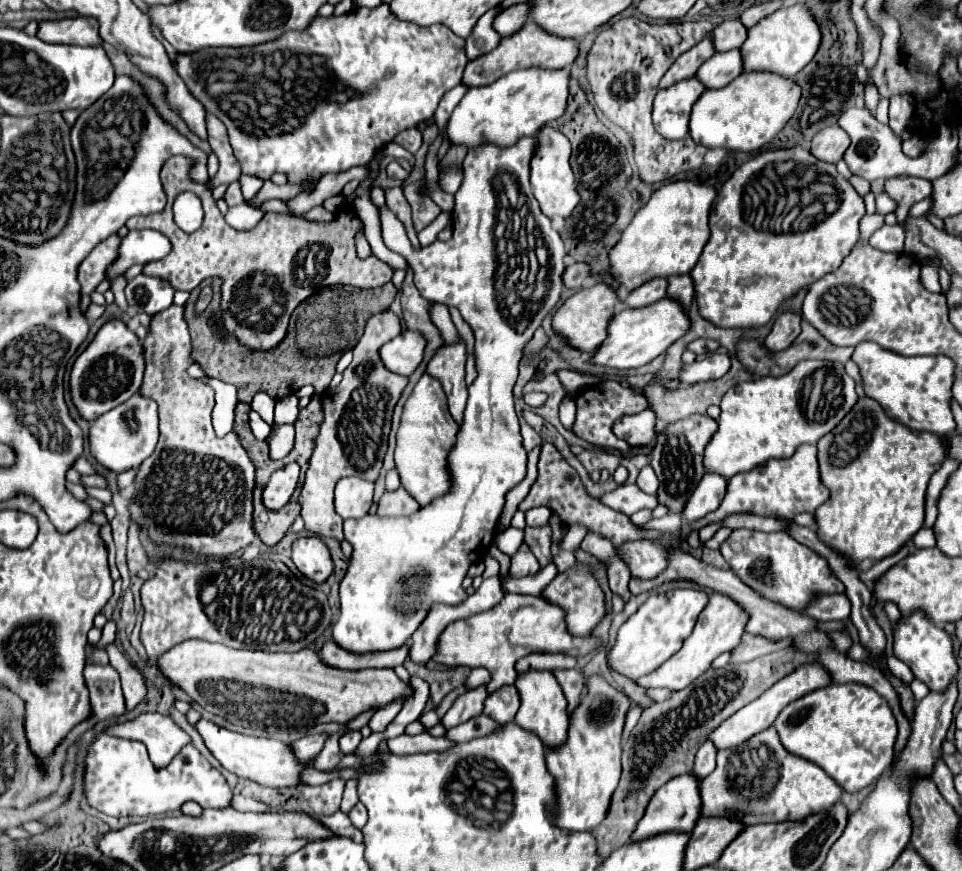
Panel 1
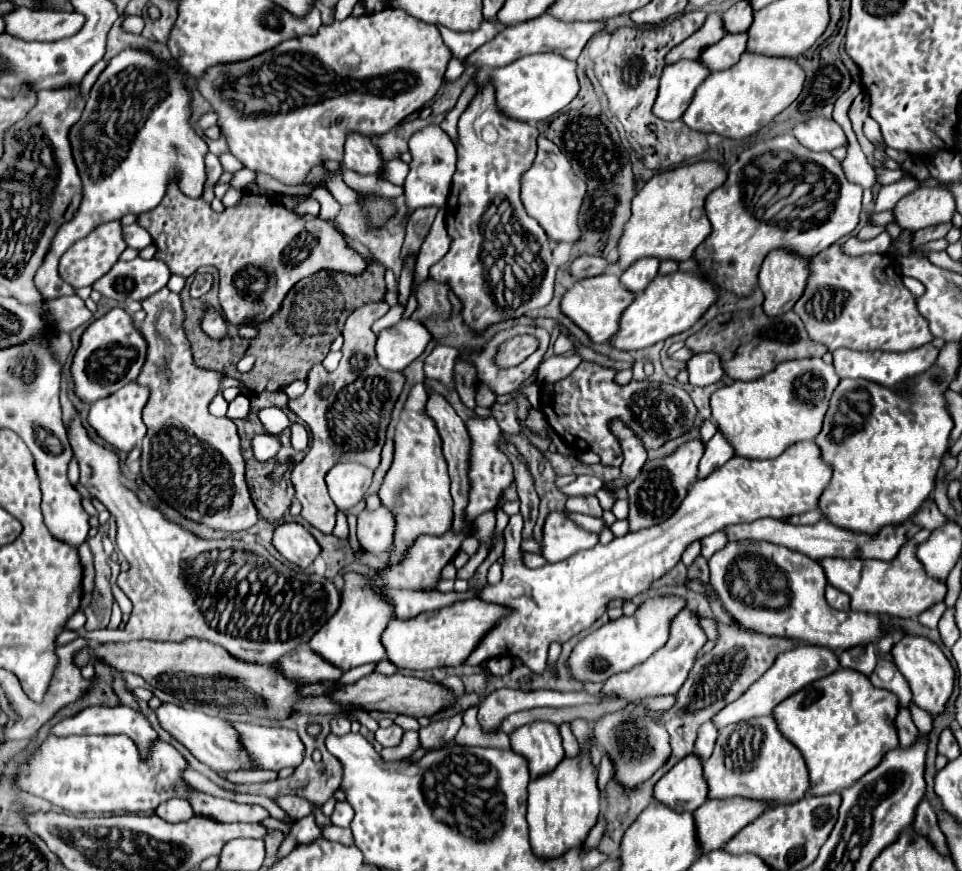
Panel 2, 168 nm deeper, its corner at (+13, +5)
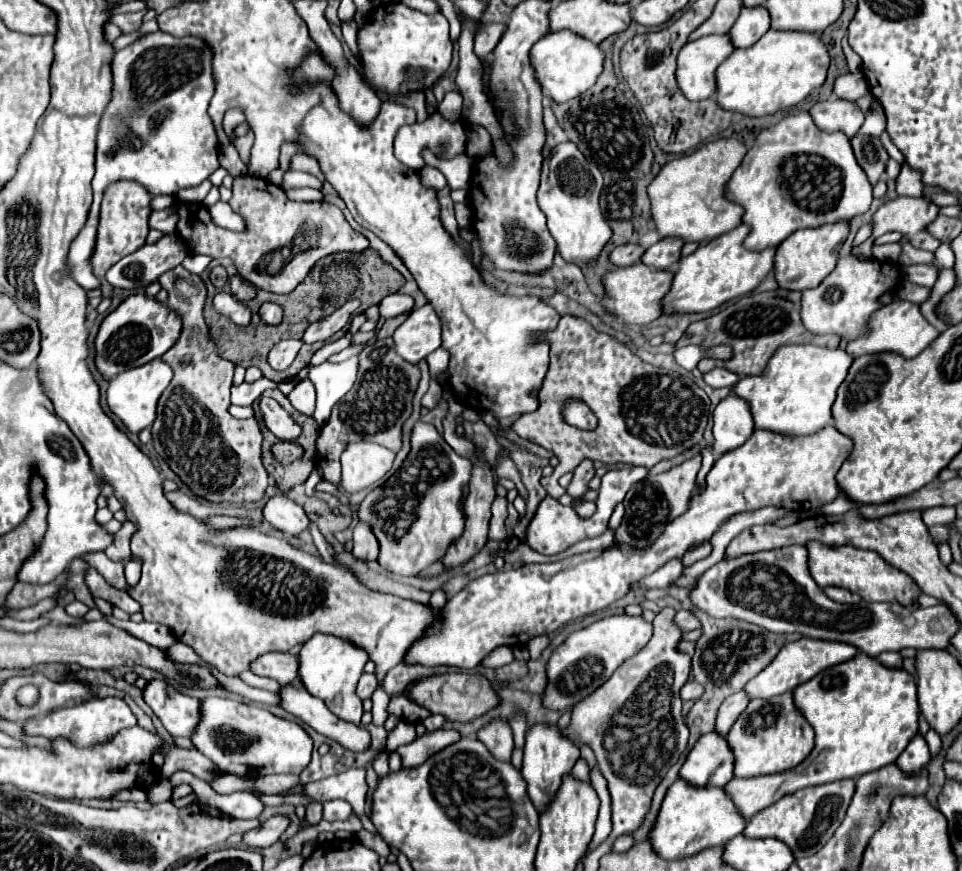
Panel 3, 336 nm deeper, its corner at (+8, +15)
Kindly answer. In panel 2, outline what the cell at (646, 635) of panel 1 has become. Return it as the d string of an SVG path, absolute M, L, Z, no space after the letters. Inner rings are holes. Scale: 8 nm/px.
M656 596L648 598L632 616L622 616L618 620L606 622L584 640L580 640L572 650L568 658L572 674L584 682L600 682L608 680L612 674L632 670L668 642L672 618L676 618L682 608L686 608L686 600L680 596Z

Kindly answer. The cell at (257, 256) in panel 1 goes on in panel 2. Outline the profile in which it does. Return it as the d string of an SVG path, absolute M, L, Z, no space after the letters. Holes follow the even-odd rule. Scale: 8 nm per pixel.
M176 182L168 186L168 194L164 202L150 212L144 212L136 220L142 228L146 228L156 246L156 260L162 260L172 274L188 278L196 272L198 266L216 266L220 274L220 290L218 300L226 320L234 326L256 326L272 318L278 312L282 300L290 292L290 288L320 270L340 270L344 274L362 274L366 270L366 260L350 246L346 246L344 238L324 220L316 218L310 222L298 220L290 210L286 210L280 202L268 196L248 196L240 206L226 208L222 214L214 212L208 202L202 198L190 200L180 194Z

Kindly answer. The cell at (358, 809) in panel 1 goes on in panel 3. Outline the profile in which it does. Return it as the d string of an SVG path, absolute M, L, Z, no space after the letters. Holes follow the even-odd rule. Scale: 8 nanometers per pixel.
M331 800L331 802L323 802L323 820L347 820L351 816L351 806L345 800Z

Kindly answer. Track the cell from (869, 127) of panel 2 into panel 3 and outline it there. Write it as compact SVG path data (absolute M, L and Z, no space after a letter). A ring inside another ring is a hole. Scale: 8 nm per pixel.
M883 132L883 134L881 134L881 142L883 142L885 150L889 152L889 156L901 164L901 162L903 162L903 154L893 146L893 142L891 142L891 138L889 138L889 134L887 134L887 132Z

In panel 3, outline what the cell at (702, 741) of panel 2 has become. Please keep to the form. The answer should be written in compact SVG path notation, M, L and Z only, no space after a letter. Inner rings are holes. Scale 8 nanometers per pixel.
M745 690L735 692L733 696L729 696L729 698L721 704L721 708L719 708L715 732L719 732L719 734L725 736L725 734L729 732L729 728L735 724L737 716L747 708L747 704L749 704L749 696L747 696Z

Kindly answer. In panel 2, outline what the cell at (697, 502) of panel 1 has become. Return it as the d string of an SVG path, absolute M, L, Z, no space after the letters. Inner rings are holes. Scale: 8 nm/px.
M716 432L716 434L710 438L710 442L706 444L706 452L704 452L702 460L700 460L698 476L696 476L696 478L702 480L702 478L710 476L716 468L720 468L722 464L726 464L732 456L734 456L732 446L726 442L726 438L724 438L720 432Z

